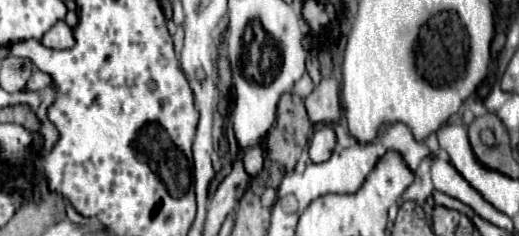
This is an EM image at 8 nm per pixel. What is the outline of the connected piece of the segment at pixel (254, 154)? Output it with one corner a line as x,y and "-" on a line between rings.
252,147
244,153
244,169
248,175
256,175
262,169
262,149

